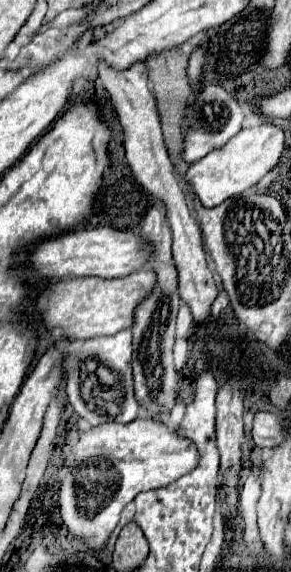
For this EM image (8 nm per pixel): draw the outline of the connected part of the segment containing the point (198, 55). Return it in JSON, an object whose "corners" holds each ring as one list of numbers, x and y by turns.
{"corners":[[201,47,193,49,191,59,189,59,189,79,191,79,191,83,199,81,199,75,203,71,203,63,205,63,205,49,201,49]]}

